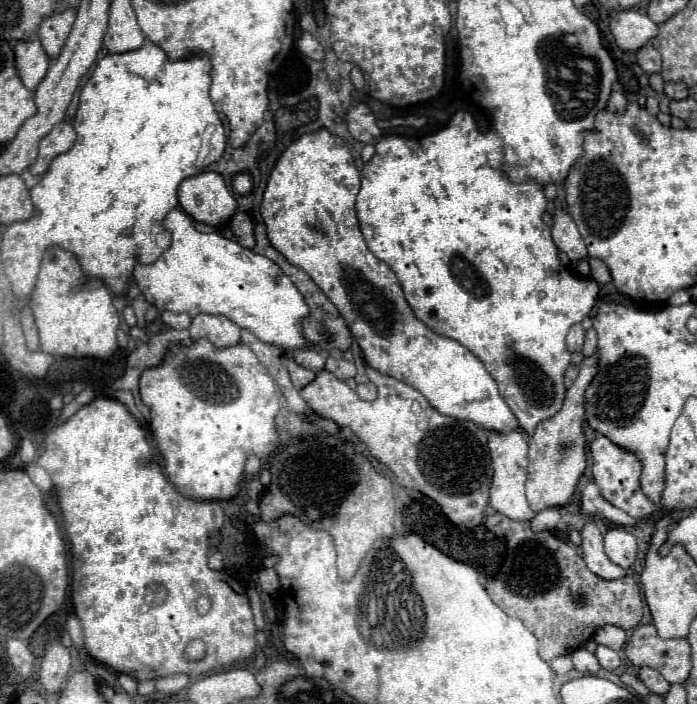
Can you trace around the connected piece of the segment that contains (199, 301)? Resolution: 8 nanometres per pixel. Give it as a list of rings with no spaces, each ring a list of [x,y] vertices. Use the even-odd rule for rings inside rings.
[[[172,209],[163,221],[171,235],[171,248],[166,249],[158,261],[152,265],[136,265],[134,281],[140,287],[142,295],[148,303],[156,305],[160,311],[172,313],[188,313],[196,317],[198,313],[210,315],[226,315],[230,321],[240,325],[242,329],[252,331],[260,341],[276,347],[284,347],[286,351],[294,351],[296,347],[308,345],[302,333],[302,319],[308,317],[310,307],[306,305],[300,291],[294,287],[290,277],[282,273],[282,269],[264,255],[254,253],[238,245],[232,239],[226,239],[220,233],[200,233],[192,227],[192,219],[182,209]]]

